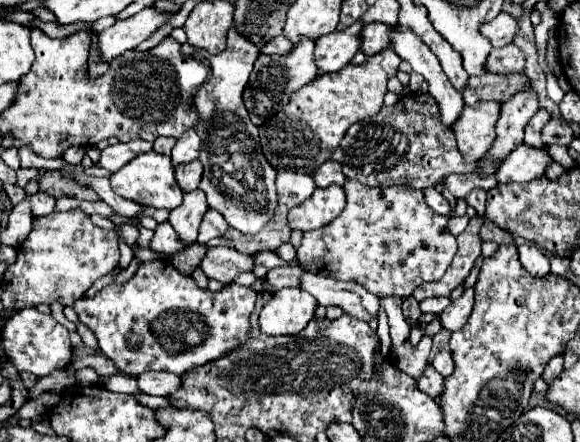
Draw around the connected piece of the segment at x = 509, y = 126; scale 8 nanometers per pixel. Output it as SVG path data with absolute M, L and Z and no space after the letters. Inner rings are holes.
M533 88L515 94L511 100L507 100L501 106L499 120L495 126L497 138L491 150L487 150L487 154L479 160L481 170L477 174L481 176L497 174L501 162L509 156L509 152L513 152L519 144L523 144L523 128L537 110L539 110L539 102Z

